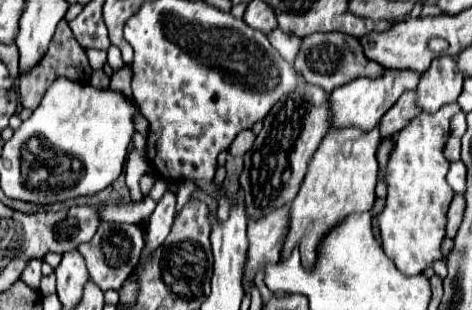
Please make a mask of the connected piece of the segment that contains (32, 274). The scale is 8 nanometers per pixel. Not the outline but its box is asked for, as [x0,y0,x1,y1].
[22,260,42,292]

